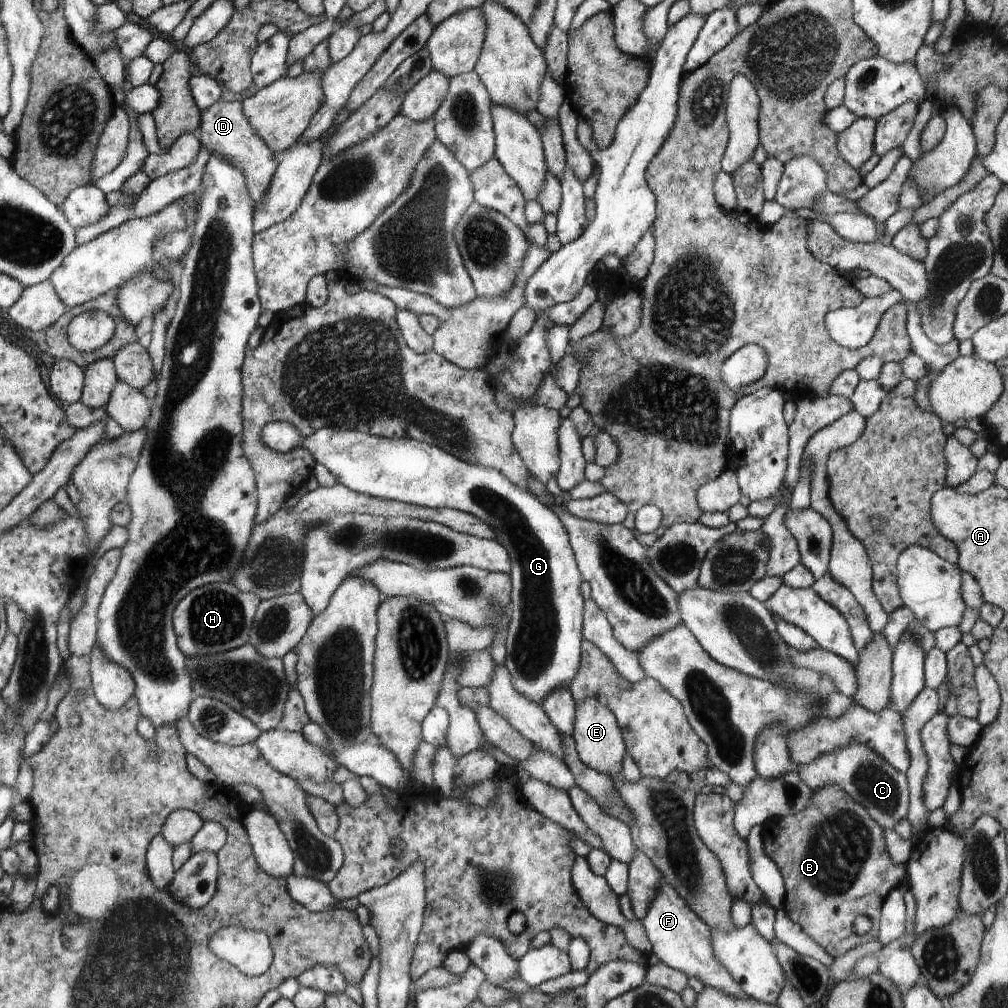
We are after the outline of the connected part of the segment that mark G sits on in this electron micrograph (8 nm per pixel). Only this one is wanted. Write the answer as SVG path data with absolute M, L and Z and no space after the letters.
M272 422L262 428L264 444L276 452L288 452L293 447L302 446L310 451L316 463L327 468L336 483L366 496L400 501L414 506L431 509L456 509L478 516L494 532L500 544L510 555L512 572L512 592L510 592L510 626L506 634L506 658L504 667L512 676L512 684L524 698L541 705L544 698L558 686L570 688L570 682L578 674L583 639L583 608L585 600L580 594L583 578L578 570L568 532L560 518L544 506L531 492L516 488L504 474L494 468L480 464L468 464L452 454L446 454L438 446L430 446L417 440L388 440L380 436L370 436L355 430L336 431L322 428L302 438L288 422Z

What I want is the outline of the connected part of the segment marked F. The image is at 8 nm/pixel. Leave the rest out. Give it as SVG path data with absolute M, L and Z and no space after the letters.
M662 877L656 898L652 900L652 904L650 904L650 908L648 908L641 923L651 942L654 956L658 956L658 960L662 964L686 974L688 978L695 977L704 986L718 988L724 994L728 994L730 998L732 996L752 998L736 982L733 982L728 970L716 960L714 950L712 950L712 942L710 942L710 927L686 906L686 902L678 896L674 886L666 882L666 878Z

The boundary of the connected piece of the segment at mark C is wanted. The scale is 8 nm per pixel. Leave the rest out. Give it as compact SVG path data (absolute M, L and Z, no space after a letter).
M852 740L848 746L838 748L836 752L828 752L816 758L814 762L800 766L798 774L802 782L812 790L828 788L832 784L840 786L840 790L844 790L844 794L862 804L868 816L884 830L893 830L900 820L907 818L909 807L907 776L862 742Z

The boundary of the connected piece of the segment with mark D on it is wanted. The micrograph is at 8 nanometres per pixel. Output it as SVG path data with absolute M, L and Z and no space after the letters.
M218 100L210 108L200 110L200 126L198 126L196 134L200 146L204 146L208 150L208 156L218 154L220 158L228 160L232 166L242 170L244 180L246 180L246 188L248 188L254 202L258 202L266 196L278 162L276 162L274 152L266 146L266 142L250 126L248 118L244 116L240 101L222 102Z

